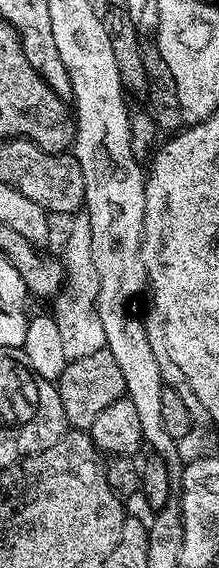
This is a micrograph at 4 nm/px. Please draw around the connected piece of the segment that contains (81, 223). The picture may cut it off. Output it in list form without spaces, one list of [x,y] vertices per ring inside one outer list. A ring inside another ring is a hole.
[[[85,209],[75,212],[69,220],[70,227],[59,259],[64,267],[64,287],[53,298],[52,316],[61,335],[62,351],[69,360],[86,358],[105,348],[105,337],[100,317],[96,311],[96,297],[99,293],[98,271],[92,258],[92,232],[90,217]]]

